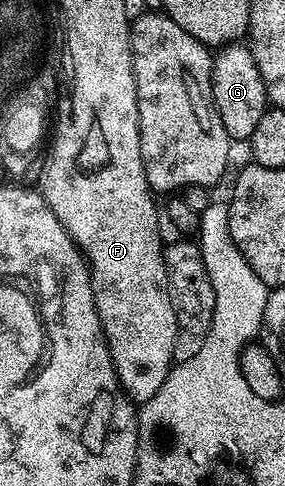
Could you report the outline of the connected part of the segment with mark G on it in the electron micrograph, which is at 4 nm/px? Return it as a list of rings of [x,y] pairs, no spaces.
[[[225,44],[212,55],[209,84],[213,87],[213,103],[223,120],[223,128],[227,128],[227,136],[234,143],[244,143],[259,124],[259,116],[267,109],[265,85],[255,68],[248,45]]]

